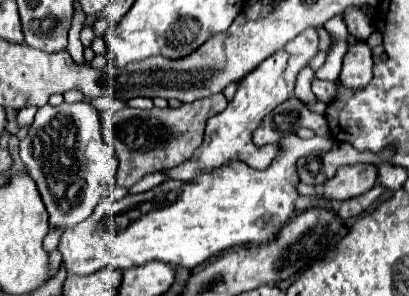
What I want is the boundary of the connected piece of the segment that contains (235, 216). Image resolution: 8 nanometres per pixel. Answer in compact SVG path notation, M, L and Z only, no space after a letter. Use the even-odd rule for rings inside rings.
M291 134L281 140L281 154L273 160L273 164L267 170L253 170L243 162L233 162L229 166L201 174L199 178L193 178L189 182L167 180L147 192L129 194L115 202L101 202L87 220L63 230L57 244L57 250L63 258L63 266L67 274L75 276L87 276L107 266L117 270L135 268L149 260L161 260L173 266L195 268L197 264L227 248L269 242L293 214L293 202L299 196L295 188L299 184L295 170L297 158L309 152L328 152L333 144L334 140L330 136L315 135L311 139L301 139Z

